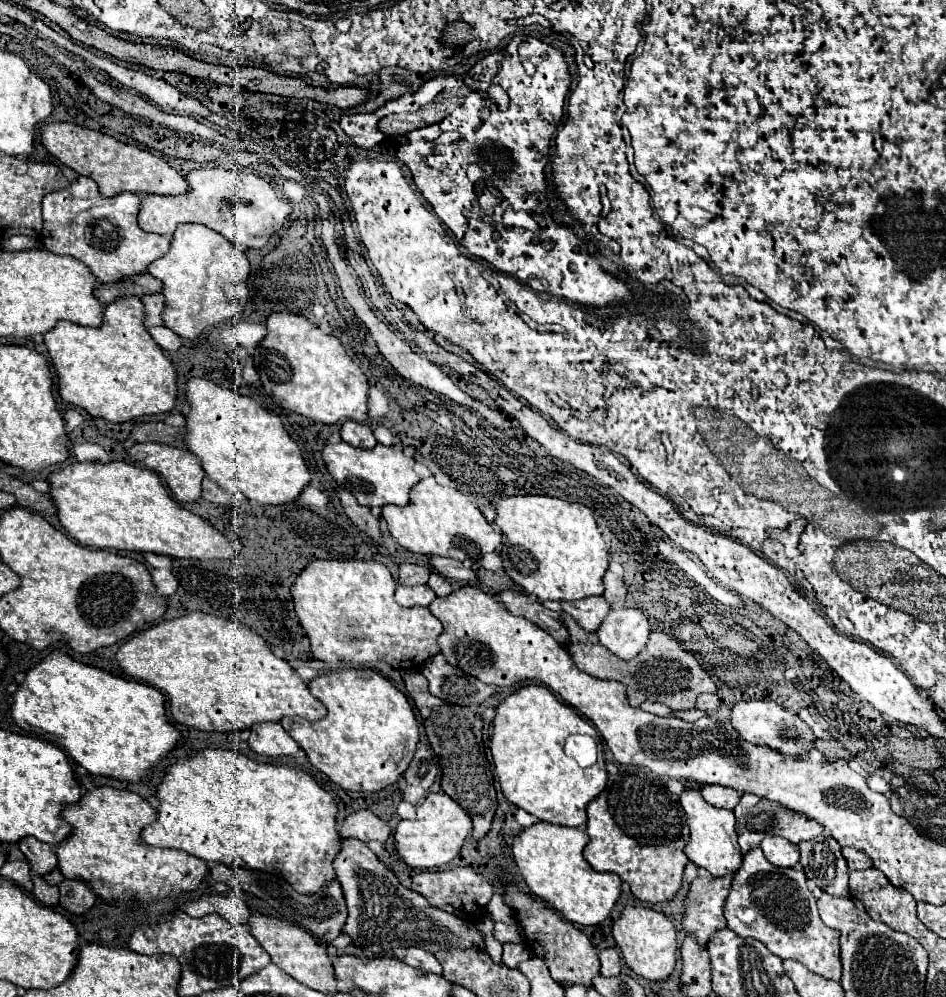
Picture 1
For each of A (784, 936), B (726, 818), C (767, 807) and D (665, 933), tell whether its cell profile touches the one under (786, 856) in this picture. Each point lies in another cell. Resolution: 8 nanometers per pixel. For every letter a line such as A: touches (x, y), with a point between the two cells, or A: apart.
A: touches (774, 863)
B: apart
C: touches (778, 836)
D: apart

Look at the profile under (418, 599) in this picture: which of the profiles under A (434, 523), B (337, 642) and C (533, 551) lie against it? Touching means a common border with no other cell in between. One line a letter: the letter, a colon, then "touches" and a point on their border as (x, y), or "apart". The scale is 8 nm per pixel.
A: apart
B: touches (404, 605)
C: apart

